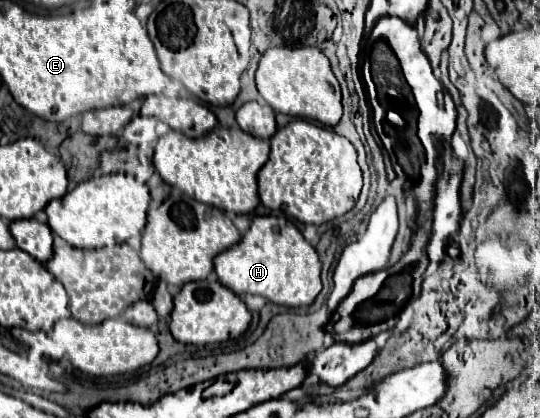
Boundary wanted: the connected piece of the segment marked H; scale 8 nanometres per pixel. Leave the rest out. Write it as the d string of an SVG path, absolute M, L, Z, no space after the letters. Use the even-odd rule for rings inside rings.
M255 216L237 246L215 258L219 282L235 294L259 294L281 306L309 306L321 292L321 262L315 248L299 238L301 232L283 216Z

